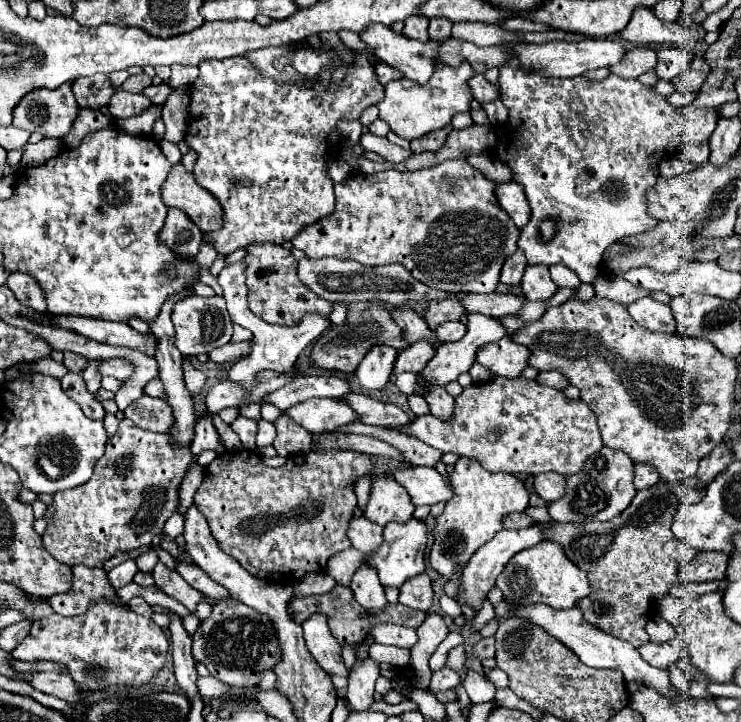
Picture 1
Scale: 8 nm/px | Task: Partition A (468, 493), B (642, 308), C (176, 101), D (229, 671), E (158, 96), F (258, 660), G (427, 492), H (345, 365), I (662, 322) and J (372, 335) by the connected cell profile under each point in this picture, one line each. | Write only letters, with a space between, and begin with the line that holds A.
A
B I
C
D F
E
G
H J

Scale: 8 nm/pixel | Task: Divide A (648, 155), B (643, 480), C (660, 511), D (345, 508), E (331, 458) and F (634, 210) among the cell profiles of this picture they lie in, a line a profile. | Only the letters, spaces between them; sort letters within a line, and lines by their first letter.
A F
B
C
D E

